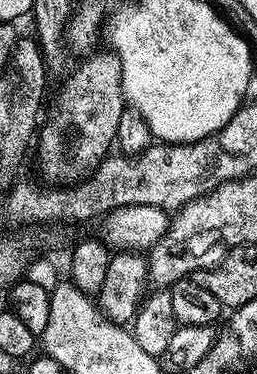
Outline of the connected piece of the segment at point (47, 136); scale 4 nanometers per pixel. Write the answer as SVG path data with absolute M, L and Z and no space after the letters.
M99 48L80 62L83 63L75 71L70 71L72 74L69 78L62 79L63 87L51 104L55 111L52 112L47 127L42 127L37 138L38 177L47 184L67 184L90 175L108 157L110 150L107 149L116 145L117 128L121 121L121 112L125 109L121 84L123 69L119 55L110 48Z

